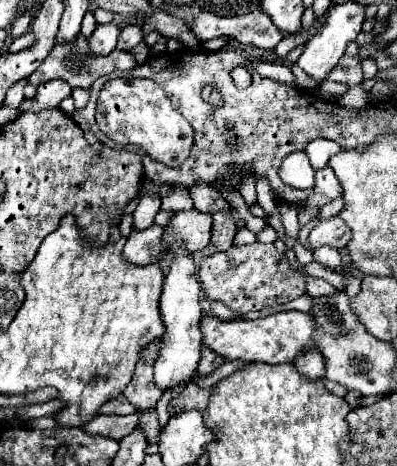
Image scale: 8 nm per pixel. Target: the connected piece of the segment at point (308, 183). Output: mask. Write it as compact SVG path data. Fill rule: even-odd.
M299 151L299 153L291 153L283 163L281 163L281 169L279 169L279 177L285 179L285 173L291 173L291 185L299 187L299 189L309 189L313 187L313 167L309 163L309 157L305 151Z

